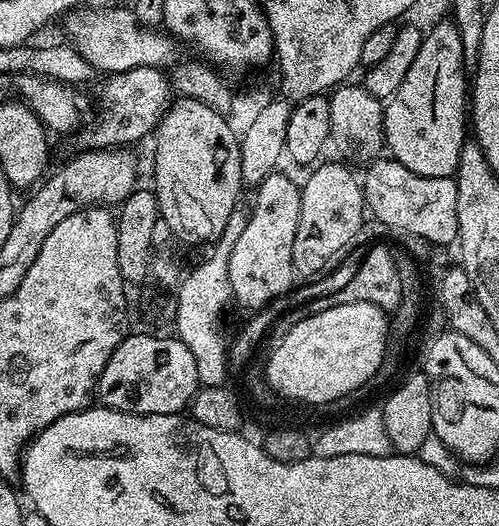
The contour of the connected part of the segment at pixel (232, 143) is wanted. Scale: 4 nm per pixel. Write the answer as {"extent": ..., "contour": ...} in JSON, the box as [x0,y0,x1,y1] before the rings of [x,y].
{"extent":[152,97,245,244],"contour":[[[180,97],[169,106],[156,127],[154,132],[156,152],[152,155],[152,179],[156,182],[156,185],[154,185],[154,192],[159,207],[159,218],[164,219],[166,225],[169,226],[169,233],[173,240],[177,241],[177,239],[181,239],[184,243],[214,244],[226,227],[226,223],[230,218],[230,213],[234,210],[234,203],[238,200],[240,193],[245,190],[244,182],[242,181],[242,157],[240,156],[238,131],[235,131],[235,129],[224,119],[227,118],[225,118],[221,112],[210,109],[210,105],[202,105],[202,101],[198,101],[197,99],[185,99]]]}

